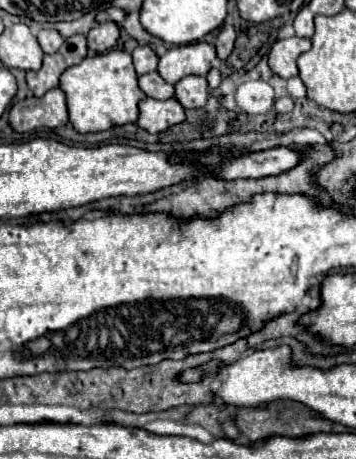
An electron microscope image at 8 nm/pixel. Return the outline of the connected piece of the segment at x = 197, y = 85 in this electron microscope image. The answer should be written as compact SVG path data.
M187 75L179 83L175 83L175 99L185 107L185 109L195 109L203 107L209 97L209 87L205 77L197 75Z

